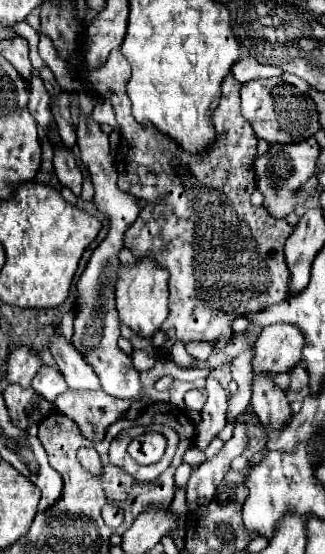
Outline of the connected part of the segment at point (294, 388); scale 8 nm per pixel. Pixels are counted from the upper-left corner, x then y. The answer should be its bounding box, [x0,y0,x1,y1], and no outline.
[286,362,308,394]

